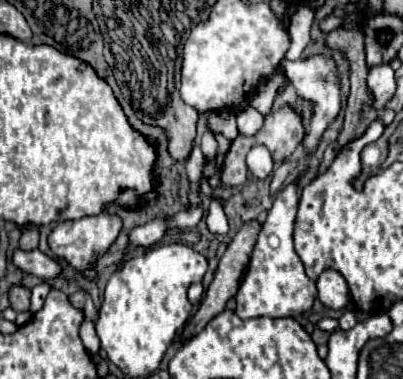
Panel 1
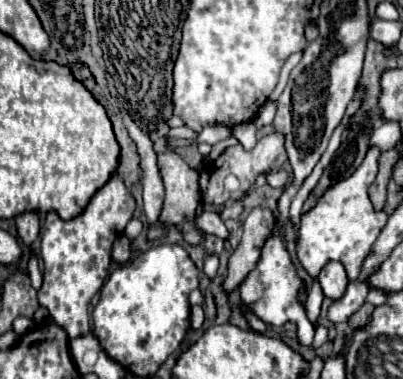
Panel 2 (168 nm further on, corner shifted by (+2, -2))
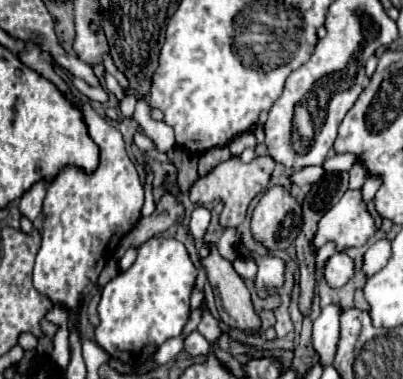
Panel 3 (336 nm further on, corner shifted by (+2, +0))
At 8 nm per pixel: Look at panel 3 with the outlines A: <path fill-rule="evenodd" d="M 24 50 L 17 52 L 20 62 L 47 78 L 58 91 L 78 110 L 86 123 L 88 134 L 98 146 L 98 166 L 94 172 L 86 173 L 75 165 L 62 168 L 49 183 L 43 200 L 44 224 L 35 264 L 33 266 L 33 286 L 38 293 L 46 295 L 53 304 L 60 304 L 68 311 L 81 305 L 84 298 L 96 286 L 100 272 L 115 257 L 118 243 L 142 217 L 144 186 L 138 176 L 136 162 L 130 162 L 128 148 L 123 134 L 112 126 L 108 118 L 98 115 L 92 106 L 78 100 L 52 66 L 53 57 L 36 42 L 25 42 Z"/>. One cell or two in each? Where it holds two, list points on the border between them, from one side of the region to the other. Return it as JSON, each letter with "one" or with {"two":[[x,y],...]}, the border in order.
{"A":"one"}

